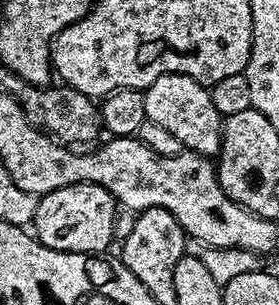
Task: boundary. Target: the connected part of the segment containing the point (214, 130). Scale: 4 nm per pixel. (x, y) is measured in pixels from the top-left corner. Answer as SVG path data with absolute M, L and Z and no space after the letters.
M172 72L155 78L155 82L151 82L151 86L144 89L144 93L146 120L155 122L155 126L163 126L163 130L170 134L175 134L182 149L210 158L220 153L223 118L215 108L215 102L211 102L211 94L206 85L190 76Z

